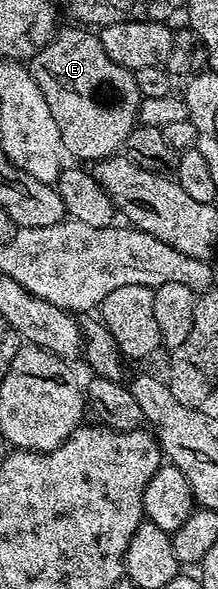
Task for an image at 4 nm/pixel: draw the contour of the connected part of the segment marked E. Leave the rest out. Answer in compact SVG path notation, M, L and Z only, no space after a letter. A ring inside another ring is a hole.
M77 25L70 28L70 31L58 30L52 41L28 60L27 66L51 108L55 125L59 125L62 148L68 154L70 151L77 161L108 159L124 148L127 137L138 126L137 111L141 108L142 97L137 88L137 76L134 72L123 69L123 65L115 65L115 61L111 61L111 57L103 53L100 38L92 30L82 29Z

